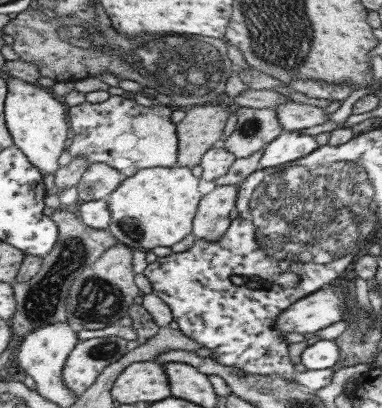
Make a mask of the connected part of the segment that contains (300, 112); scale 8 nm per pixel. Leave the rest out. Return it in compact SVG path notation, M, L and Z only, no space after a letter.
M291 100L283 101L273 109L277 112L277 120L283 132L303 130L329 120L329 114L326 114L322 108Z

